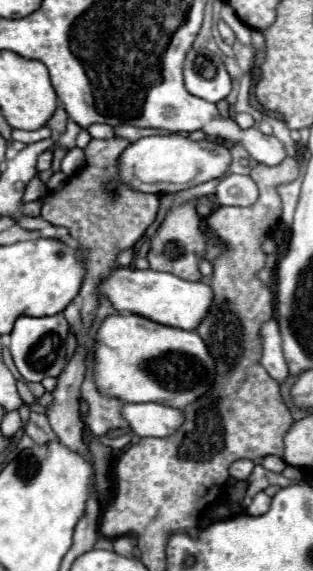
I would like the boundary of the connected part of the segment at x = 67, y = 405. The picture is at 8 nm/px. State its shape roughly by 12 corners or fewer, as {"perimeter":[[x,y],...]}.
{"perimeter":[[78,345],[58,377],[50,425],[66,447],[88,453],[78,411],[88,351]]}

